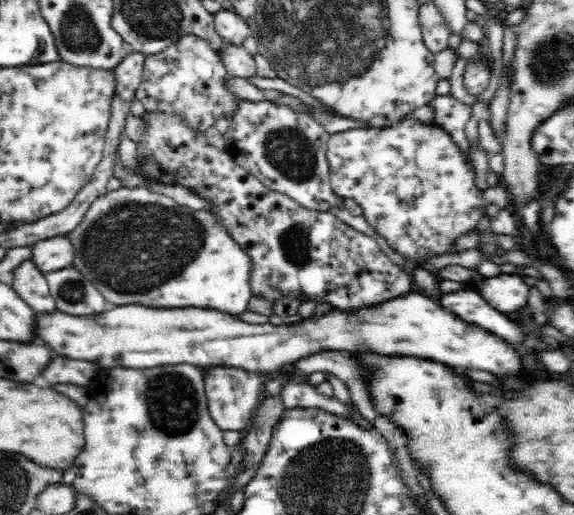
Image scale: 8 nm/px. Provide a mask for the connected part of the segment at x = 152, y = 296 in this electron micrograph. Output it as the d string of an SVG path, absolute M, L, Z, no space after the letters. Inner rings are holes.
M119 188L97 198L81 224L71 232L63 234L73 244L71 268L85 276L95 290L115 306L141 304L145 308L207 308L223 314L237 316L245 310L249 294L249 274L251 260L235 244L229 234L217 226L217 222L203 210L191 210L183 204L177 204L169 196L151 194L145 188L127 190ZM113 278L113 292L107 290L109 280Z

